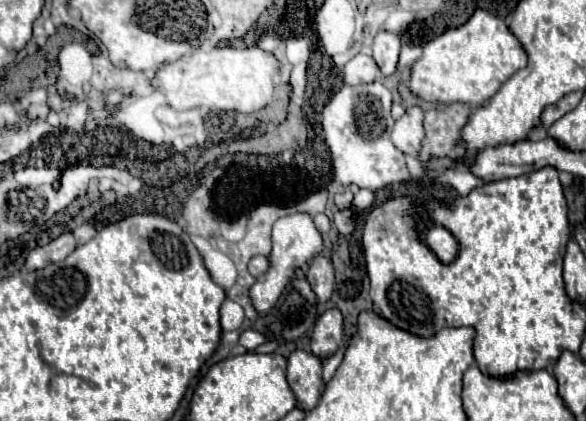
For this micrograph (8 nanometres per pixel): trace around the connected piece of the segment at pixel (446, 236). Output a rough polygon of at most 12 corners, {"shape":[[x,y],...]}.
{"shape":[[430,225],[424,243],[442,263],[452,263],[458,241],[448,229]]}

